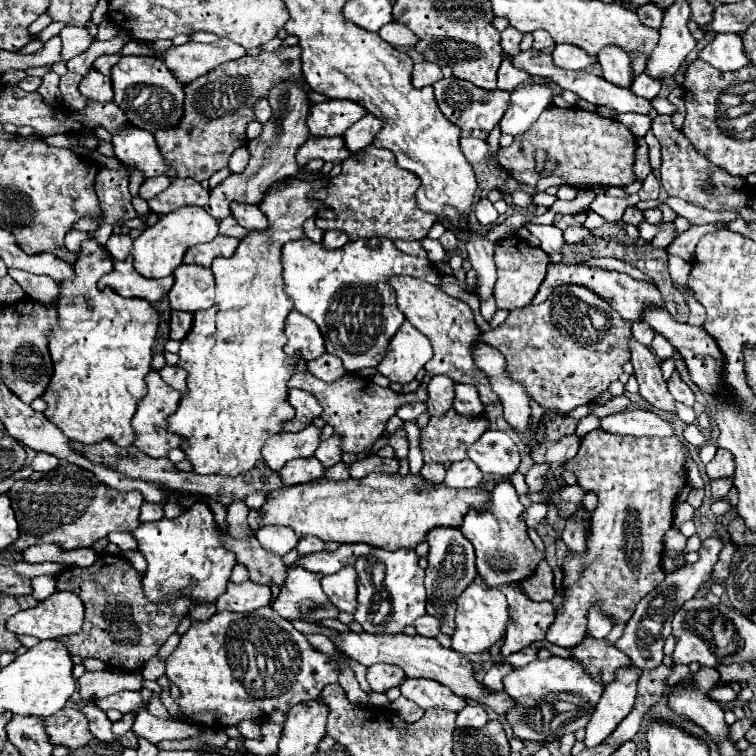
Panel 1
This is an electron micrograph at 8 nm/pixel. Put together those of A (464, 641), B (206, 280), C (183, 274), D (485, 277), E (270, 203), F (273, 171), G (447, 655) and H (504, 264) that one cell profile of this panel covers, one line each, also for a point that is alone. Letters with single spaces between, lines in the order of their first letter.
A
B C
D
E
F
G
H

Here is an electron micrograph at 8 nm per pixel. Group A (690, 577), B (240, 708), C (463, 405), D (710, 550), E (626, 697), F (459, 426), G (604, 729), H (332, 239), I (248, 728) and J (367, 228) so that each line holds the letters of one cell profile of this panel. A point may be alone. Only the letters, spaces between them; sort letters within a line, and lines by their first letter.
A D
B
C
E G
F
H
I
J

